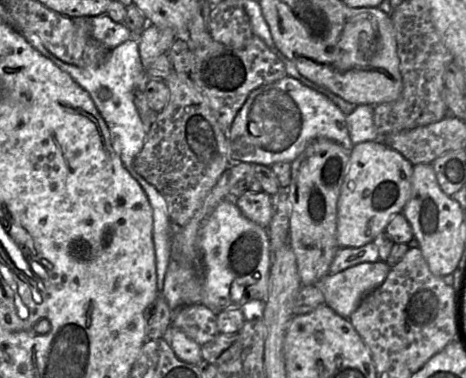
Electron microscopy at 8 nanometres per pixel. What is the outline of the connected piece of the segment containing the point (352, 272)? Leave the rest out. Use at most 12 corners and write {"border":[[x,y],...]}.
{"border":[[385,261],[327,274],[314,285],[325,304],[349,319],[384,282]]}

